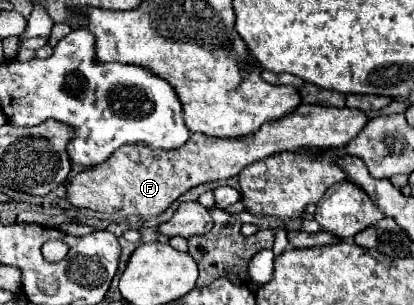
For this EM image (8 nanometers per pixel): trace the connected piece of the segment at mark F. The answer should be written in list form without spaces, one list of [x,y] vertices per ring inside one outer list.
[[[300,104],[282,120],[268,122],[260,128],[260,132],[240,140],[214,140],[202,134],[192,134],[180,150],[124,146],[118,148],[104,164],[76,174],[68,184],[66,198],[74,208],[88,208],[104,214],[158,216],[190,188],[238,176],[238,172],[248,164],[272,154],[296,148],[342,148],[360,134],[366,122],[368,116],[362,110]]]

